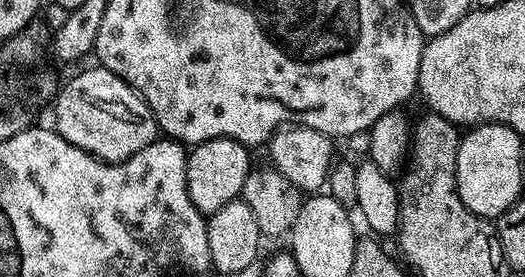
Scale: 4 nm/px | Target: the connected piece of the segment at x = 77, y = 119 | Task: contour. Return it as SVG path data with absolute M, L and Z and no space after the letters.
M93 65L89 71L80 71L64 88L55 96L56 99L56 123L54 129L70 145L90 153L95 159L101 159L104 163L121 163L134 153L146 149L158 137L156 118L147 101L140 96L133 87L122 77L118 77L113 71L108 71L99 65Z

